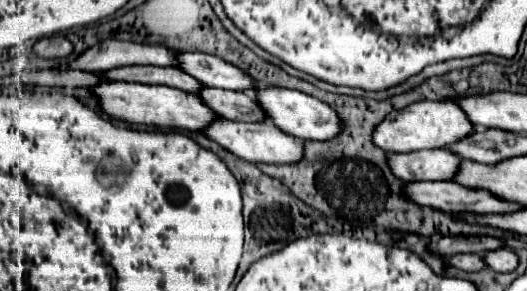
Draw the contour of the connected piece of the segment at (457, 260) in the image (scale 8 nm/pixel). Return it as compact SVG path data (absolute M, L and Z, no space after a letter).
M457 254L457 256L447 258L445 264L453 266L453 268L459 268L459 270L465 270L465 272L475 272L475 270L487 268L479 254Z

